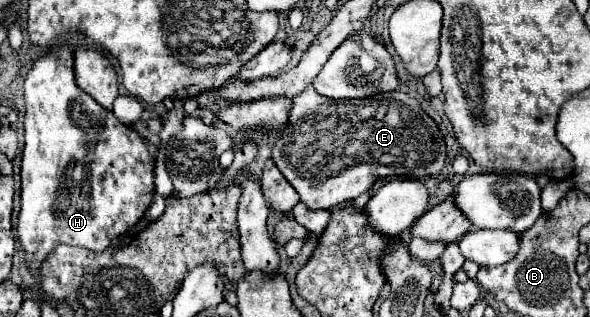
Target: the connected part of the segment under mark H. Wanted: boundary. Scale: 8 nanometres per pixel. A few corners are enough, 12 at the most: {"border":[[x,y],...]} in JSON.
{"border":[[73,48],[25,80],[17,236],[103,252],[145,216],[155,158],[81,92]]}

